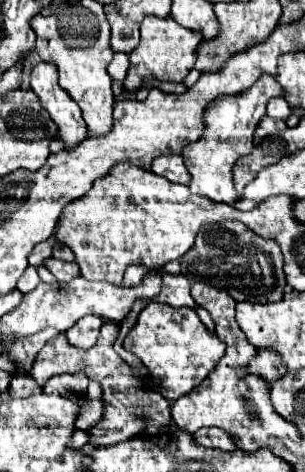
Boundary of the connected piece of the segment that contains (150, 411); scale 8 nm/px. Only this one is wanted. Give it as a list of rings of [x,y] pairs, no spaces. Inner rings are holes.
[[[106,322],[106,324],[102,324],[98,342],[90,350],[78,350],[76,346],[70,346],[70,342],[66,342],[66,334],[58,334],[50,342],[46,342],[46,346],[38,352],[34,366],[30,368],[30,376],[40,386],[44,386],[50,376],[62,374],[62,372],[68,372],[68,374],[84,372],[90,380],[96,380],[102,384],[104,416],[98,424],[94,424],[90,428],[92,444],[98,444],[98,446],[118,444],[118,442],[124,442],[138,434],[146,434],[146,436],[158,434],[172,420],[168,400],[162,398],[158,392],[150,390],[142,380],[134,378],[130,366],[114,352],[112,344],[114,344],[116,336],[118,336],[118,326]]]

